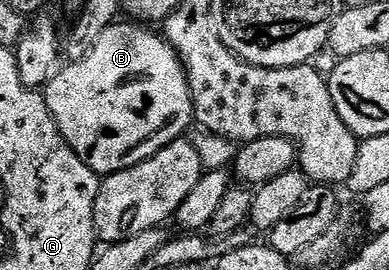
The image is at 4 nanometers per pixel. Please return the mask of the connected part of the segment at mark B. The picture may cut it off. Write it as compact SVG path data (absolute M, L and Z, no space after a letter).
M131 20L116 21L101 32L97 44L85 56L68 61L68 66L64 65L45 86L47 107L61 136L97 175L116 174L153 157L161 148L184 137L195 117L187 74L178 54L166 38L151 30Z

